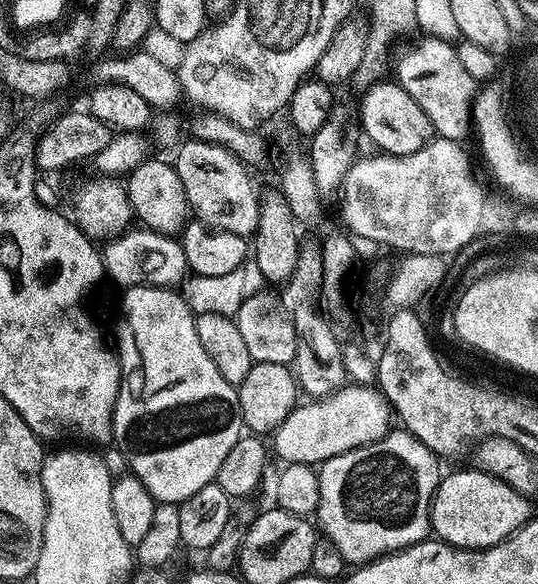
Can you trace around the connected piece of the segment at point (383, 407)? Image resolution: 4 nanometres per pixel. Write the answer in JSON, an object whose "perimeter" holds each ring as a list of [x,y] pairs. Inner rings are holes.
{"perimeter":[[[347,384],[334,394],[326,398],[307,401],[305,404],[295,406],[294,410],[286,417],[284,424],[280,424],[272,435],[272,450],[282,457],[283,463],[295,462],[296,464],[308,464],[314,466],[329,460],[332,456],[340,456],[352,448],[360,448],[380,440],[385,434],[389,434],[392,429],[392,407],[385,395],[373,385],[360,386],[357,384]]]}

